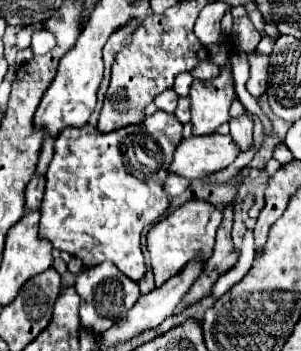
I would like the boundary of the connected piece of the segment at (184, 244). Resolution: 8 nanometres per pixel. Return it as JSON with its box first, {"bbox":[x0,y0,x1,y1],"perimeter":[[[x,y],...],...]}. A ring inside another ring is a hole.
{"bbox":[146,199,222,287],"perimeter":[[[190,199],[184,205],[176,207],[168,217],[158,221],[146,237],[146,247],[152,261],[152,271],[156,285],[160,287],[166,279],[174,277],[190,259],[198,255],[210,255],[216,239],[216,229],[222,221],[222,211],[204,199]]]}

